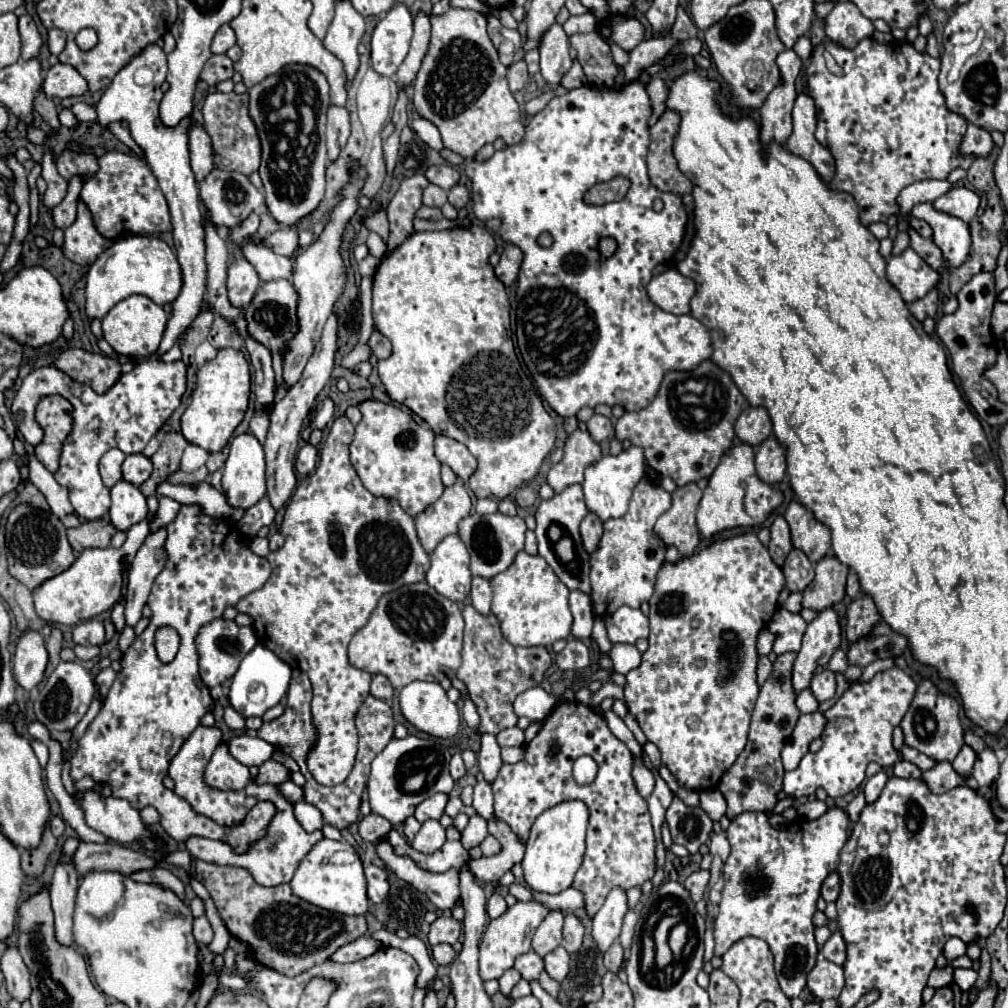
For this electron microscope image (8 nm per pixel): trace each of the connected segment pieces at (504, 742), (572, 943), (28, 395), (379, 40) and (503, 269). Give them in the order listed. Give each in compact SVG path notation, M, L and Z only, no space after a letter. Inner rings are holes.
M518 726L506 728L496 734L496 740L500 746L522 746L524 744L524 730L520 730Z
M568 914L566 916L566 924L564 924L562 946L568 952L576 952L582 946L582 938L584 938L584 924L574 914Z
M150 356L138 362L132 372L122 374L120 380L106 392L96 394L90 386L78 384L58 368L32 368L22 380L22 388L16 392L10 406L12 420L18 432L42 432L34 420L34 408L42 396L62 394L74 406L74 430L66 438L60 456L60 468L56 472L56 482L66 484L70 490L70 500L74 512L82 520L98 520L110 508L110 490L104 486L98 474L98 462L110 448L118 448L124 454L138 454L146 448L148 440L160 430L160 426L172 416L180 406L182 394L186 390L186 366L182 360L162 362L158 356Z
M396 4L376 24L370 40L372 68L382 76L394 76L408 54L412 38L412 14L404 4Z
M506 244L502 258L500 258L498 266L494 268L494 272L504 282L504 286L512 286L518 278L520 266L522 266L522 250L514 244Z

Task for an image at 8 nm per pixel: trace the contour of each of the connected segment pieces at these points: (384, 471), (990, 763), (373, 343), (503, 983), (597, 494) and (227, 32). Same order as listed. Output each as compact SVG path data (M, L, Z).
M370 400L358 408L362 420L358 422L356 436L350 444L350 460L362 484L376 496L396 498L410 516L418 516L444 492L440 480L442 464L434 456L434 432L428 426L414 422L408 412L394 404Z
M984 748L984 750L976 756L974 780L978 782L978 786L990 786L990 784L998 778L998 770L1000 770L1000 762L998 762L994 750Z
M374 330L374 334L370 336L370 348L372 348L372 352L376 354L378 360L386 360L386 358L390 356L390 352L392 352L390 340L388 340L386 336L382 336L382 334L378 334L376 330Z
M510 968L510 970L506 970L502 976L500 976L500 992L506 996L506 998L510 998L510 992L512 992L512 988L518 984L518 980L520 980L522 976L518 976L518 970L514 970L514 968Z
M630 446L628 450L622 450L618 456L610 456L610 454L602 456L598 462L586 468L586 480L582 488L584 488L588 510L594 512L600 520L624 516L632 490L644 474L646 474L646 460L644 460L644 450L640 446Z
M224 24L224 26L216 32L216 36L214 36L214 40L212 40L212 54L226 54L226 50L232 48L234 44L236 44L234 30L232 30L228 24Z

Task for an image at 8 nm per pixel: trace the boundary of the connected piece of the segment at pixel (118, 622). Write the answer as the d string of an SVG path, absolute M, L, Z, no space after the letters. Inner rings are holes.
M124 600L122 602L118 602L114 608L112 608L112 624L114 624L114 628L116 628L116 632L122 632L124 630L124 626L126 626L126 622L124 622Z

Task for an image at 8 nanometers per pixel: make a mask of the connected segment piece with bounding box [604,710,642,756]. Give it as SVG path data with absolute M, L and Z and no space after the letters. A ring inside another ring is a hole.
M612 710L604 712L604 718L606 718L606 722L608 722L608 728L614 732L614 736L618 736L618 738L630 748L630 752L632 752L634 756L640 756L642 748L640 748L640 744L636 742L636 738L632 736L632 732L626 728L626 724L622 722L622 718L618 718Z

